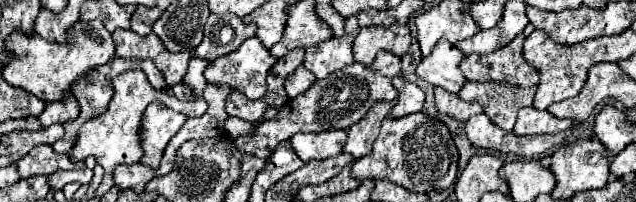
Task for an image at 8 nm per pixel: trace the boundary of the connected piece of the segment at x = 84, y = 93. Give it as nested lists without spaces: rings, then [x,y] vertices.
[[[114,56],[106,66],[96,66],[94,70],[90,70],[90,74],[84,74],[82,78],[78,78],[78,82],[74,82],[74,86],[70,86],[70,92],[74,94],[74,98],[76,98],[76,102],[78,102],[78,106],[80,106],[80,114],[78,114],[78,118],[76,118],[76,120],[72,120],[72,122],[66,122],[66,124],[64,124],[64,130],[66,130],[64,138],[52,144],[52,148],[54,148],[56,152],[64,152],[64,154],[68,154],[68,152],[72,150],[74,142],[76,142],[78,128],[80,128],[86,120],[90,120],[90,118],[98,116],[98,114],[102,114],[102,112],[106,110],[106,106],[108,106],[110,98],[114,96],[112,78],[116,78],[116,76],[120,74],[120,70],[144,70],[146,78],[152,82],[152,86],[154,86],[156,90],[164,90],[164,88],[166,88],[162,74],[156,70],[154,62],[150,62],[150,60],[138,60],[138,58],[130,58],[130,60],[128,60],[128,58],[116,58],[116,56]]]

